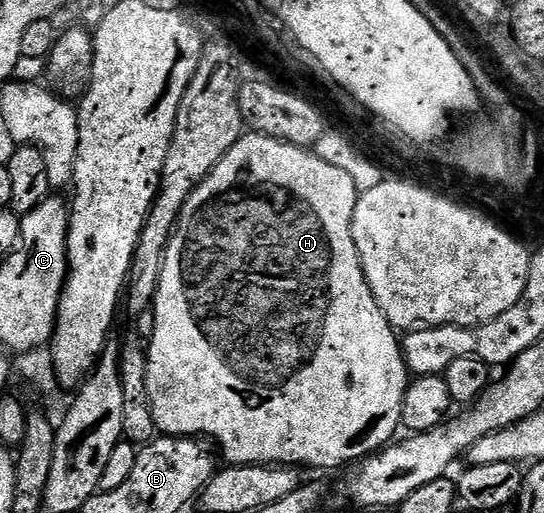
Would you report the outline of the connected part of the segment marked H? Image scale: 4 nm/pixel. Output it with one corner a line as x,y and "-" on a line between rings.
251,131
245,132
240,141
234,143
234,147
230,147
227,155
210,171
208,178
194,190
180,212
176,229
173,231
170,243
164,252
162,275
160,276
154,302
156,318
152,321
152,342
147,342
146,345
150,407
154,415
154,423
161,434
169,437
195,437
200,439
213,437
220,444
220,449
224,452
225,462
228,465
282,465
285,467
305,467
304,465
309,465
312,469
336,469
339,465
350,464
351,461
357,460
356,462
359,462
361,459
367,459
372,454
380,452
397,436
397,434
395,435
396,428
399,430
402,425
402,407
404,406
404,396
410,384
410,374
408,365
404,362
401,338
398,336
397,330
393,329
390,322
386,319
382,307
378,307
378,303
368,286
364,267
360,262
360,255
354,241
354,231
352,230
357,196
358,190
354,179
350,175
346,175
346,171
342,171
338,167
323,161
311,148
303,145
291,145
289,141
279,141
273,137
267,137
261,133
253,133

